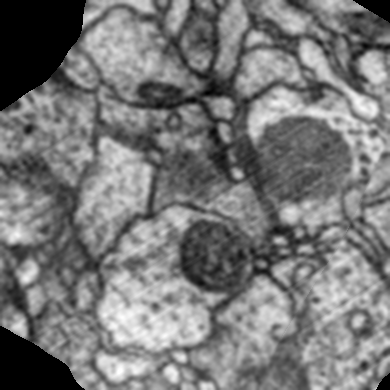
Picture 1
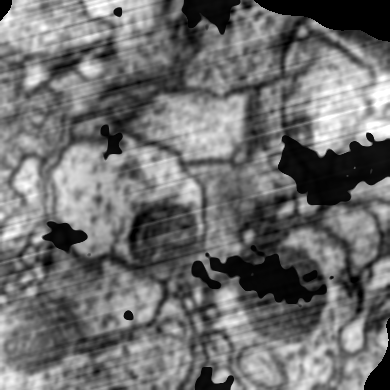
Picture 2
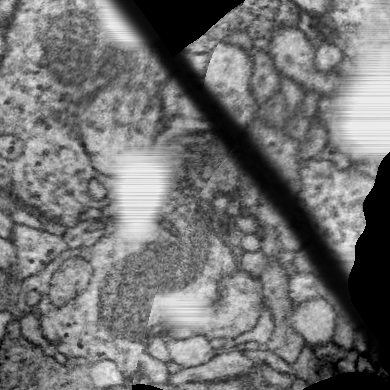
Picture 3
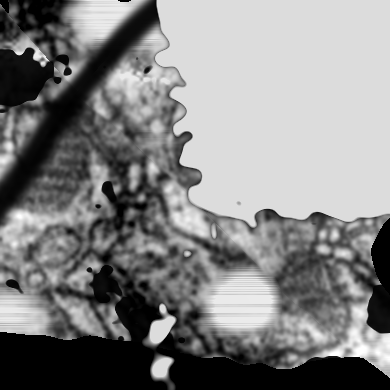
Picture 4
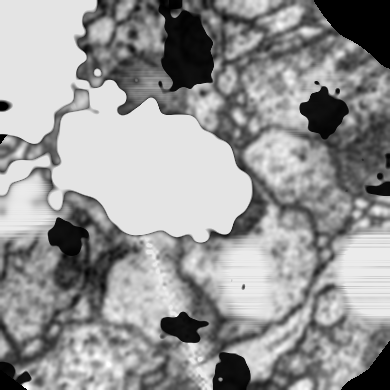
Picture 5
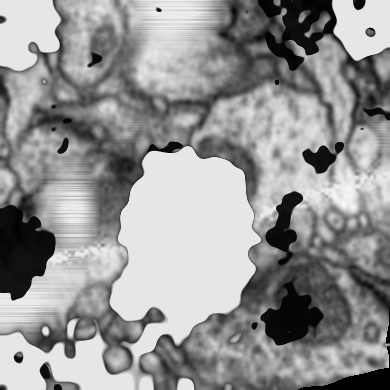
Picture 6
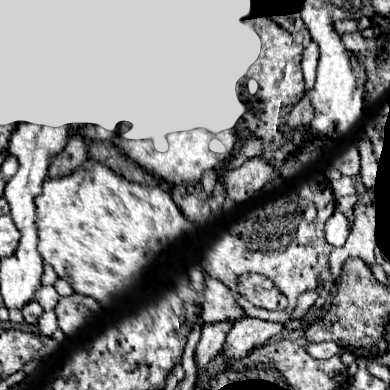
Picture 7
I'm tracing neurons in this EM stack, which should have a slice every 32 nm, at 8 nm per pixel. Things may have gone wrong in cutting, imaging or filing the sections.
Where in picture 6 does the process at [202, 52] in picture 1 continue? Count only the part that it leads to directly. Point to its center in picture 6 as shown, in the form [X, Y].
[65, 93]

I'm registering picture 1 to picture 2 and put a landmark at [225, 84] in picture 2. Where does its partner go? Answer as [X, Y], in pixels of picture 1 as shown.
[84, 150]

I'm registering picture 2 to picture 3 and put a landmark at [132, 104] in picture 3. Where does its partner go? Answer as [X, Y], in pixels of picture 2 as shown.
[93, 284]

